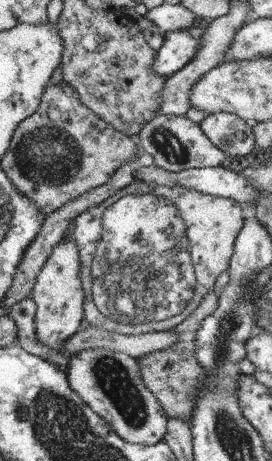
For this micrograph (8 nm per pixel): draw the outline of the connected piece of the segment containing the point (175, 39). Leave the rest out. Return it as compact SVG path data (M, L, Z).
M195 18L195 24L177 32L162 34L162 44L155 54L155 62L151 70L163 79L171 76L175 71L183 68L199 48L199 40L207 28L209 20Z

